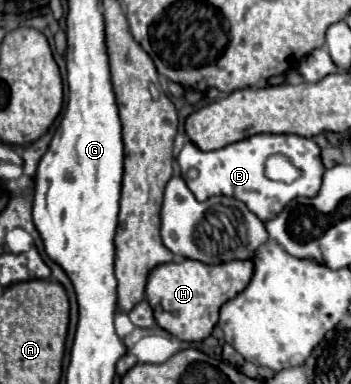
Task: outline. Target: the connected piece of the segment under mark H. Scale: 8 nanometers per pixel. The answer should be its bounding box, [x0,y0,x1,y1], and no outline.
[146,259,252,341]

